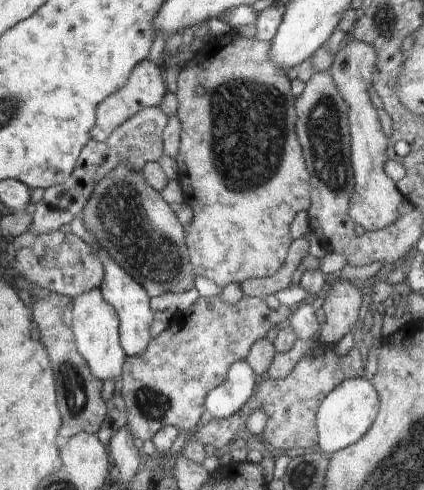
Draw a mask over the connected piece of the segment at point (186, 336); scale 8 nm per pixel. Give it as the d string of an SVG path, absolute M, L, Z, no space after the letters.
M247 295L237 304L229 304L217 296L199 296L191 307L176 312L168 327L149 341L141 356L126 356L123 362L120 395L125 401L127 430L131 436L143 441L151 440L158 430L167 425L191 434L200 425L199 419L206 411L204 400L207 394L225 382L227 372L235 362L246 360L255 341L266 338L271 328L280 325L281 316L271 310L264 299Z

